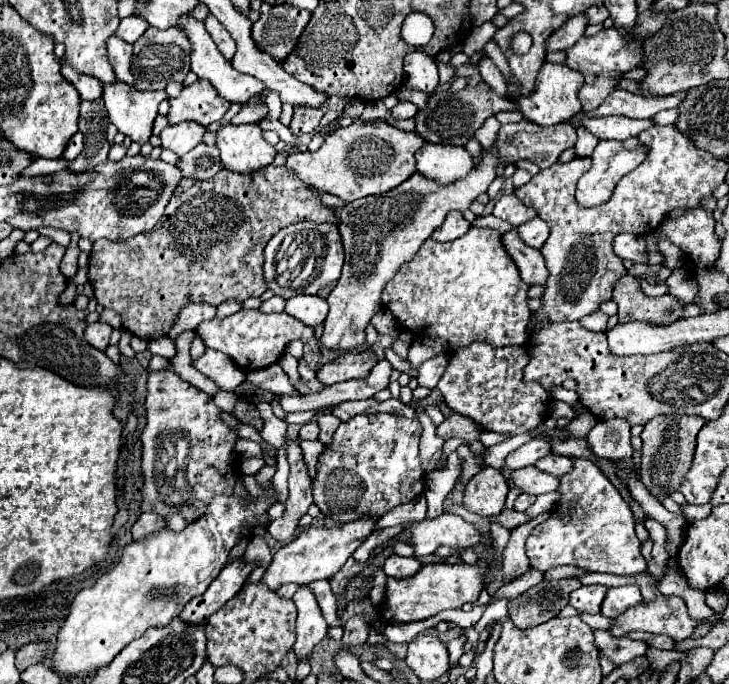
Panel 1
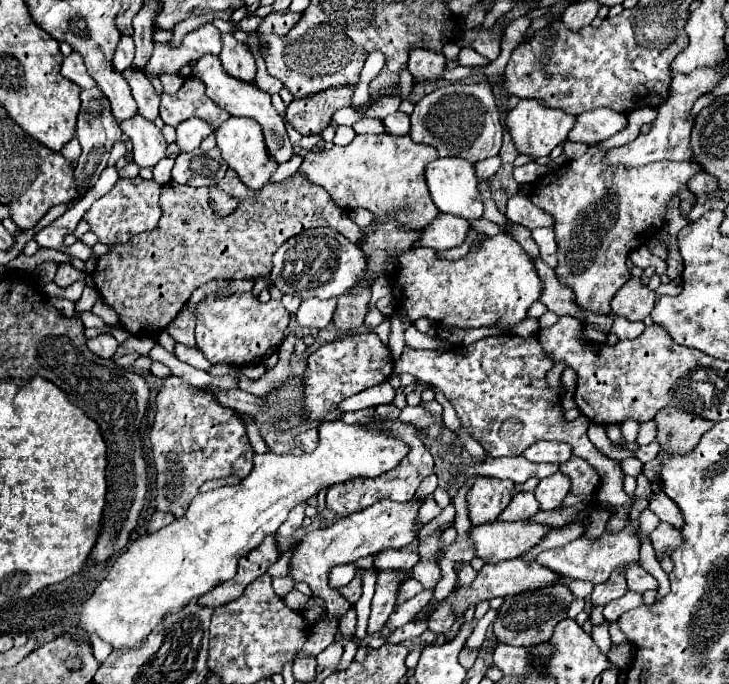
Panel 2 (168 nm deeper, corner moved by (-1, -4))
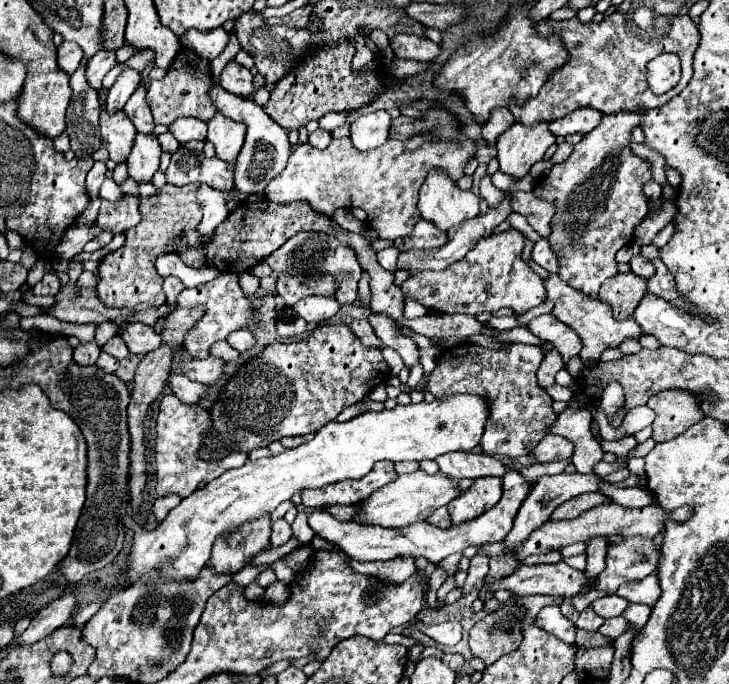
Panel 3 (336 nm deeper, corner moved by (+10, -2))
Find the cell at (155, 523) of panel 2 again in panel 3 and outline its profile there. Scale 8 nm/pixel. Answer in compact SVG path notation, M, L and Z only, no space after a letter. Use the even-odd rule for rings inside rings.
M164 496L164 498L158 498L156 502L154 502L154 506L152 506L152 514L156 516L156 520L164 520L166 518L166 514L174 508L174 506L178 506L180 504L180 496Z

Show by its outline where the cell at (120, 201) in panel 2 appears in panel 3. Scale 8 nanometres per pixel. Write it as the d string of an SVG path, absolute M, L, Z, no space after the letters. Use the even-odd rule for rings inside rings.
M124 194L116 202L102 200L102 206L96 218L96 226L110 234L124 234L126 230L134 228L142 220L138 202L140 198L134 194Z

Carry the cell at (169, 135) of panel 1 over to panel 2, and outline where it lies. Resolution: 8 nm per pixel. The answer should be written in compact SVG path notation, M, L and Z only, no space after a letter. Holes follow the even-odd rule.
M191 118L177 126L177 144L181 146L181 152L191 152L199 148L203 138L207 138L213 132L215 130L201 118Z

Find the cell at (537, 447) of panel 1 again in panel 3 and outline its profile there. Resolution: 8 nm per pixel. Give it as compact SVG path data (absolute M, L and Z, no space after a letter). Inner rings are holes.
M546 434L538 446L532 450L532 456L536 462L554 462L554 460L566 460L574 452L574 446L568 438L558 434Z

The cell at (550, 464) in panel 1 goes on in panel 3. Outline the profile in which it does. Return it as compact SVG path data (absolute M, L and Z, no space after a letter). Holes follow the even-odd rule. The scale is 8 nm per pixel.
M448 452L436 458L440 472L450 476L452 480L462 480L462 478L484 478L484 476L498 476L502 478L508 468L502 460L482 454L482 452Z

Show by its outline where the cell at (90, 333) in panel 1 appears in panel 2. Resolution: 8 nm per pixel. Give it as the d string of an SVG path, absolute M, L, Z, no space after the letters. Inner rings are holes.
M101 334L93 340L87 340L87 348L99 358L111 358L115 354L117 346L119 346L119 342L111 334Z

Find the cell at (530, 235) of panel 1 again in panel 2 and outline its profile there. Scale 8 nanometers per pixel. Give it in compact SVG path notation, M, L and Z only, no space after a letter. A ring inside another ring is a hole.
M535 228L531 232L533 240L537 242L539 250L541 250L541 258L555 268L557 266L557 244L555 244L555 232L553 228Z

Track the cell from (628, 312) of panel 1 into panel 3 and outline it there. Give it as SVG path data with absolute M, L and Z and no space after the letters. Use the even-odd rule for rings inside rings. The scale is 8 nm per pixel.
M634 272L616 274L602 284L598 298L612 308L616 320L624 320L634 314L636 306L646 294L646 282L646 278L640 278Z

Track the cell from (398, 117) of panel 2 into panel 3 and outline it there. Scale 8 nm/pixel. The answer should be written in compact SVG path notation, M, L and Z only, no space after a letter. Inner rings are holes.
M376 110L356 118L350 124L350 138L358 150L372 150L382 146L390 134L390 122L386 110Z

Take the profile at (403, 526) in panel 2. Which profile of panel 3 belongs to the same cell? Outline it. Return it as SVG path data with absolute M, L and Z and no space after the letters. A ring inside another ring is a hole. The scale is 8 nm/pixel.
M416 470L416 472L410 472L410 474L398 476L392 484L372 492L366 500L362 500L358 504L358 510L352 518L352 522L358 522L362 526L378 524L378 526L384 526L384 528L402 530L410 524L428 520L428 516L436 508L446 506L456 496L460 496L460 492L456 490L456 482L448 480L448 476L442 476L442 472L438 472L434 476L428 476L424 470Z

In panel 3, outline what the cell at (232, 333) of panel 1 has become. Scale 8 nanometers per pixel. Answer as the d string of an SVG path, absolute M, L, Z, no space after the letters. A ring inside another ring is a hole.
M220 274L212 282L200 284L196 288L184 288L178 296L180 308L204 308L204 316L184 334L184 350L192 358L208 358L212 344L226 340L232 332L240 328L254 328L256 322L256 310L252 308L250 300L244 296L242 288L238 286L236 274Z

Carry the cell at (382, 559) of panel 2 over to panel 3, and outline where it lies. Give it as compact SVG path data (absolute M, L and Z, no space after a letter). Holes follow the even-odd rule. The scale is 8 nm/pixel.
M508 472L508 476L502 478L502 486L504 486L504 494L494 508L490 508L488 512L484 512L476 520L464 522L460 526L452 526L448 530L440 530L428 522L412 524L412 528L406 528L404 532L392 532L390 528L360 528L360 524L340 522L336 518L332 518L328 512L320 512L320 510L310 514L308 524L314 530L314 534L326 538L328 542L338 544L350 558L354 558L358 562L394 560L400 556L412 556L412 558L422 556L422 558L428 558L432 564L436 564L450 554L462 552L466 546L480 546L480 544L486 544L492 540L502 540L512 530L514 516L516 516L522 500L526 498L526 494L530 490L530 482L526 482L520 476L520 472Z

